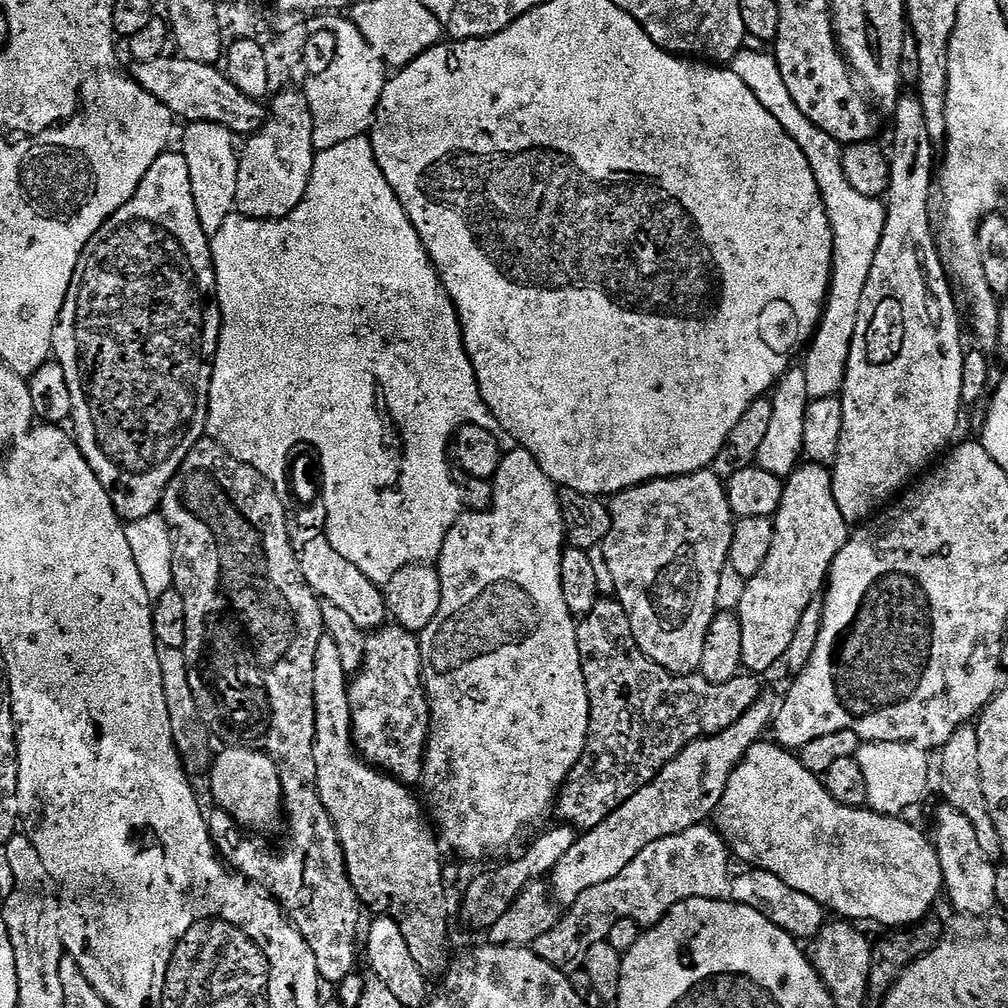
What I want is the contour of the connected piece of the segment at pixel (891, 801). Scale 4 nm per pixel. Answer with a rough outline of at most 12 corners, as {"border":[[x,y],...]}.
{"border":[[861,743],[867,807],[900,816],[928,788],[916,744]]}

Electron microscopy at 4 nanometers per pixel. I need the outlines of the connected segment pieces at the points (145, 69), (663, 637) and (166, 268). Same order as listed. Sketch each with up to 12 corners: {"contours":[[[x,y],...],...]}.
{"contours":[[[179,54],[132,79],[177,121],[259,132],[265,105],[217,65]],[[691,472],[617,492],[602,545],[634,642],[699,673],[734,517]],[[183,151],[98,230],[52,335],[116,515],[208,432],[220,304]]]}

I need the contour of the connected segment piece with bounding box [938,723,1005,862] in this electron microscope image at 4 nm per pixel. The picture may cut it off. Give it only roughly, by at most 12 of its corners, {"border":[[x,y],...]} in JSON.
{"border":[[954,730],[938,756],[943,803],[970,818],[982,854],[1005,853],[978,766],[978,734]]}

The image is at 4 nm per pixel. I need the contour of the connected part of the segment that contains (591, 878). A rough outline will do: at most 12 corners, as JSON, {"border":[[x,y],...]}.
{"border":[[767,698],[687,744],[550,877],[557,905],[705,823],[773,720]]}

